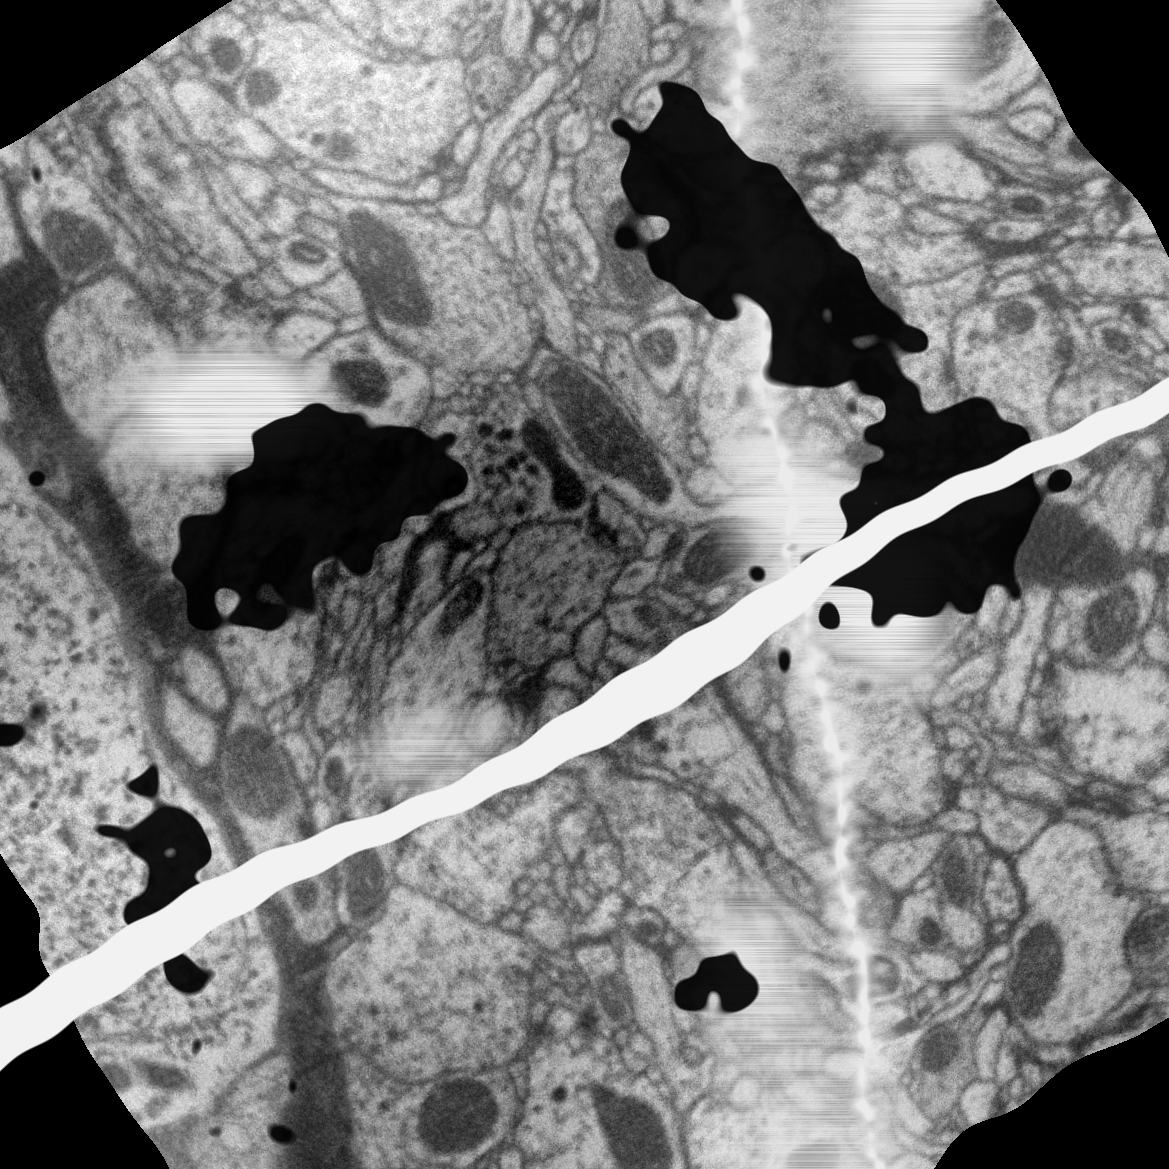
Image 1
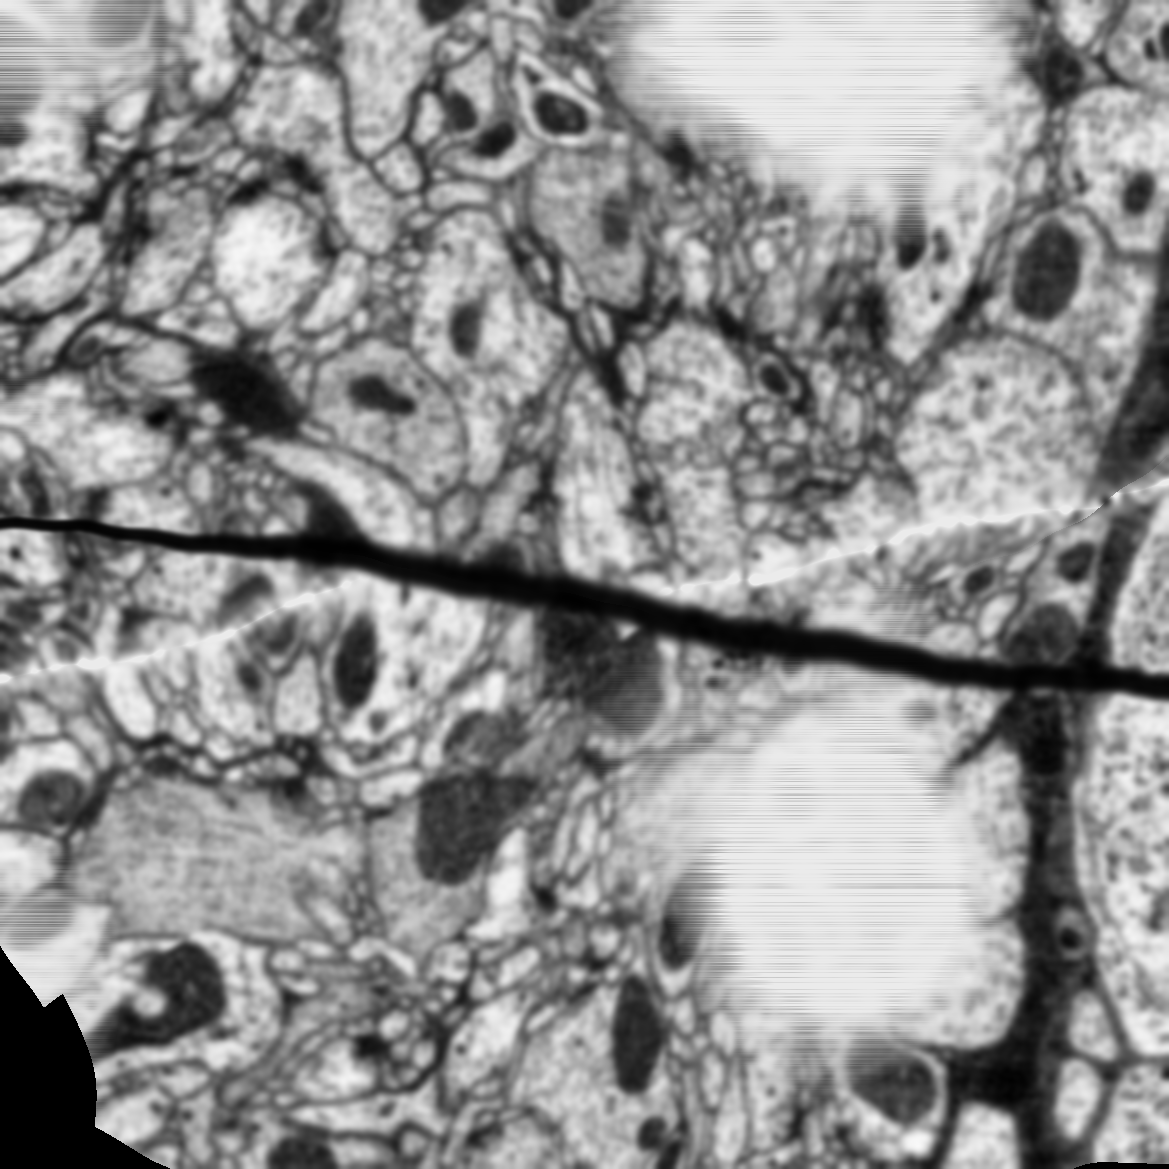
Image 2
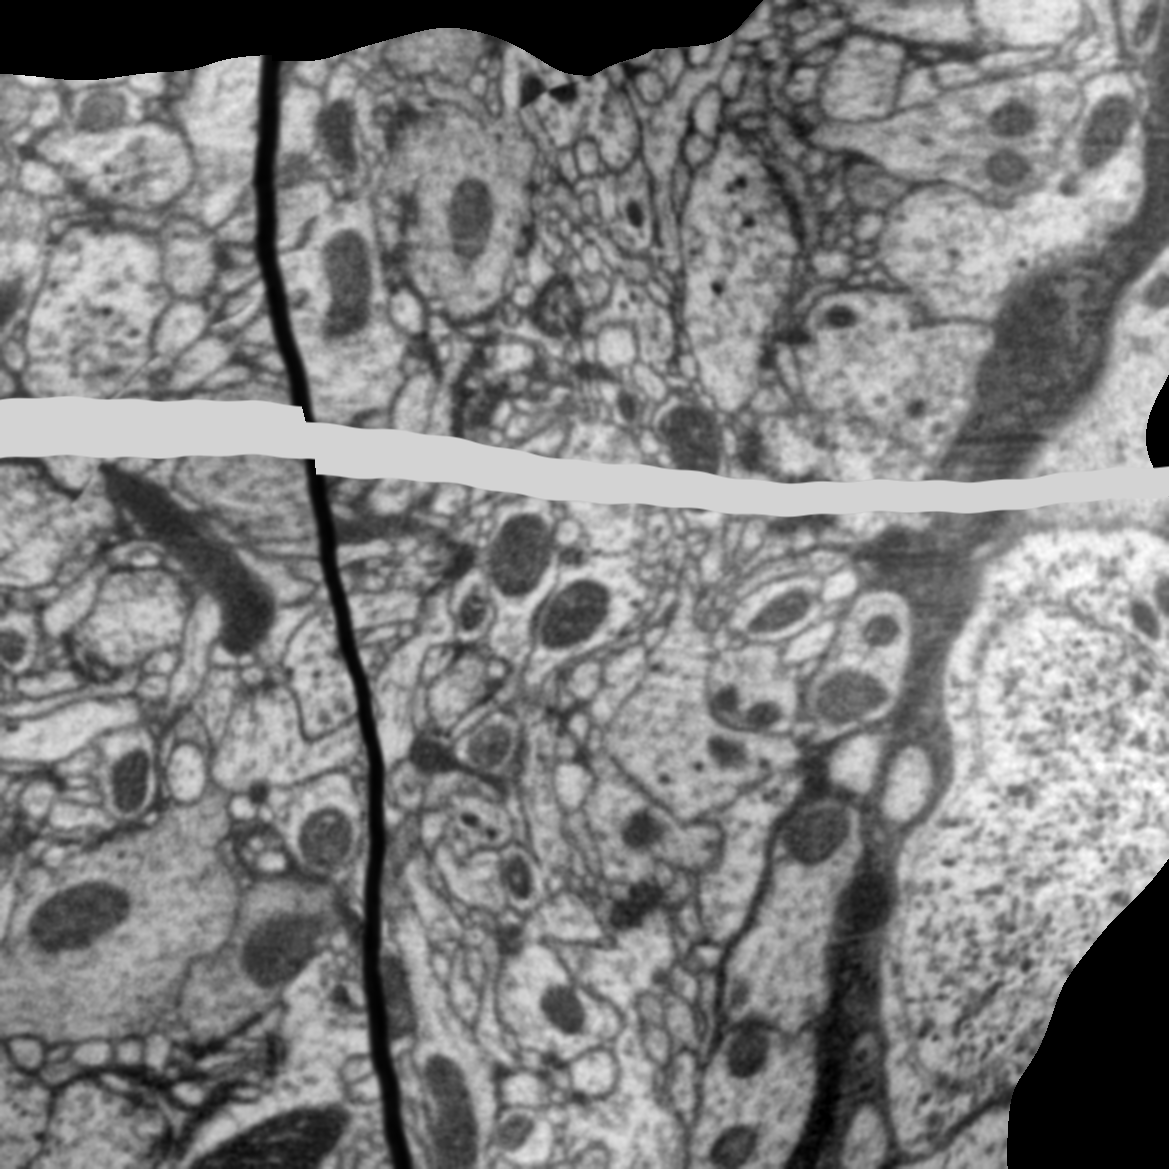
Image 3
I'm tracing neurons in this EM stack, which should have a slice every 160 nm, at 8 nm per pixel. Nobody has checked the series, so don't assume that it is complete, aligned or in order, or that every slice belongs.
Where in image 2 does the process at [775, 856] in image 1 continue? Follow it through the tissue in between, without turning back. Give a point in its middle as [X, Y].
[580, 206]

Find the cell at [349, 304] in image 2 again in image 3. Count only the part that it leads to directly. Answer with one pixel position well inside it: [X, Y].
[179, 330]

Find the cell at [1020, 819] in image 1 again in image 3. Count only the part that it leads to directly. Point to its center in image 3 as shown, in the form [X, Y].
[246, 228]

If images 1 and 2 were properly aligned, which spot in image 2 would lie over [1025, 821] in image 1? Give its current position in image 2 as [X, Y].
[375, 176]

